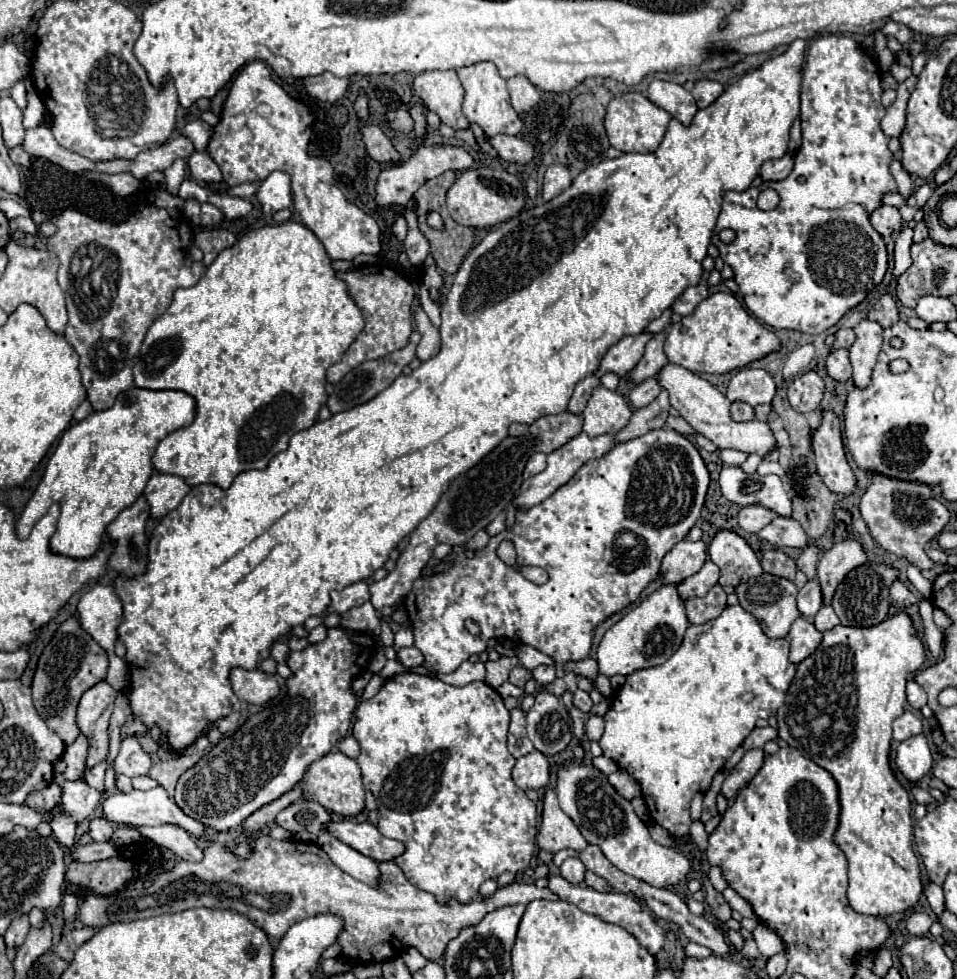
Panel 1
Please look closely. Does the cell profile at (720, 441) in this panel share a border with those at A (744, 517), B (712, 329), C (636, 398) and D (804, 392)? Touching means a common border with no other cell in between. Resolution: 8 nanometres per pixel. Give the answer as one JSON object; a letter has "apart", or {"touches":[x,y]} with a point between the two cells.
{"A":"apart","B":{"touches":[684,368]},"C":{"touches":[658,383]},"D":"apart"}

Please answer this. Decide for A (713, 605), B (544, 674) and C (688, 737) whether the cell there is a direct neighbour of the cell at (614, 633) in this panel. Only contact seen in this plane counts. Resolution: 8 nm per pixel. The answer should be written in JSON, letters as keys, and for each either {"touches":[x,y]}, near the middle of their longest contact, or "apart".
{"A":{"touches":[686,612]},"B":"apart","C":{"touches":[663,661]}}

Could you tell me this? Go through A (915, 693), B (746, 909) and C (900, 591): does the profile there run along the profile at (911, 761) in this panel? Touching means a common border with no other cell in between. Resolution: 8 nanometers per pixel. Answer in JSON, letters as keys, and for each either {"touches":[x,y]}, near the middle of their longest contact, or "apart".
{"A":"apart","B":"apart","C":"apart"}

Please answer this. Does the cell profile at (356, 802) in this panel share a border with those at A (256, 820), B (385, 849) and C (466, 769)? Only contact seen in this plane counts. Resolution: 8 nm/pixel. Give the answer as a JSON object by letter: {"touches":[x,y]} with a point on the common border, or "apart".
{"A":{"touches":[303,789]},"B":{"touches":[344,816]},"C":{"touches":[360,774]}}

